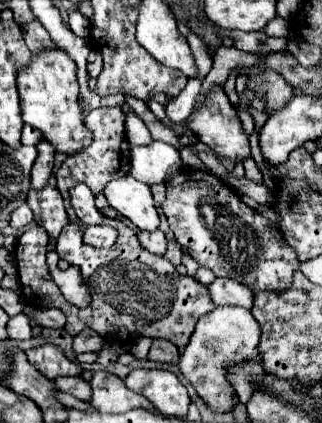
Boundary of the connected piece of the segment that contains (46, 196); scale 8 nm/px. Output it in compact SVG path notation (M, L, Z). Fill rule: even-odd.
M47 186L39 192L31 190L29 198L27 198L27 204L35 214L35 222L47 230L51 240L57 240L63 226L69 224L59 190L53 188L53 186Z

